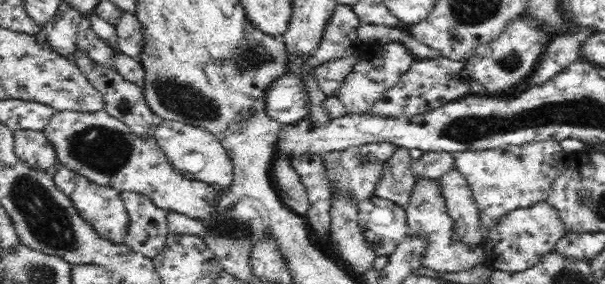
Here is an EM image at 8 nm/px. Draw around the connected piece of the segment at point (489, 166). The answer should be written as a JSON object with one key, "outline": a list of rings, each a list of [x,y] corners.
{"outline":[[[535,140],[521,145],[507,144],[501,148],[467,150],[454,156],[454,165],[468,182],[475,206],[478,207],[483,242],[511,211],[548,200],[553,183],[567,171],[565,167],[568,154],[560,148],[557,141]]]}

